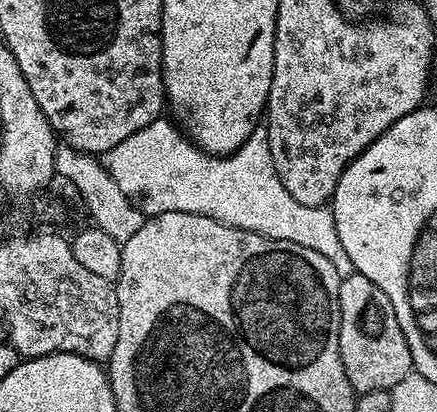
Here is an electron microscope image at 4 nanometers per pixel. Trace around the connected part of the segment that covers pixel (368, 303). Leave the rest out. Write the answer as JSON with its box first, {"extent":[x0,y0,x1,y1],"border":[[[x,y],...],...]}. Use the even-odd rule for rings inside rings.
{"extent":[338,274,414,393],"border":[[[352,274],[340,280],[338,289],[340,298],[340,328],[338,329],[338,349],[342,357],[342,369],[346,369],[346,377],[350,385],[358,393],[365,391],[391,392],[402,377],[413,374],[414,368],[410,357],[410,345],[406,345],[406,337],[402,333],[402,325],[398,325],[398,317],[394,317],[394,305],[390,305],[390,297],[370,281],[370,277]]]}

